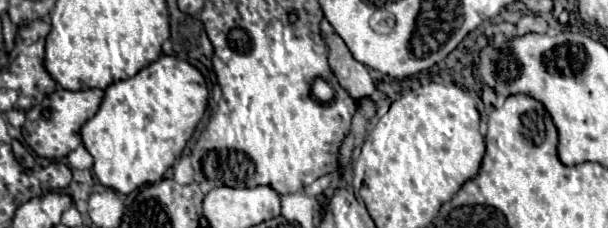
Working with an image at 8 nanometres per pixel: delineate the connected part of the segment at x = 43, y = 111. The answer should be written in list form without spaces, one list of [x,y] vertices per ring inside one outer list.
[[[56,88],[50,96],[46,96],[40,104],[30,108],[26,112],[26,122],[22,126],[22,136],[26,144],[40,156],[48,160],[60,160],[68,156],[82,140],[80,140],[80,128],[82,124],[92,118],[102,102],[104,92],[94,88],[94,90],[78,90],[70,92],[64,88]]]

